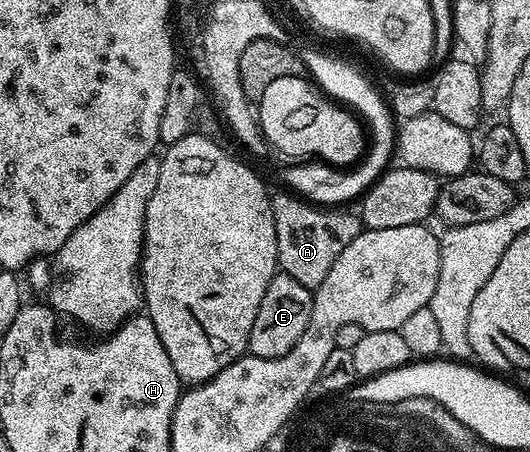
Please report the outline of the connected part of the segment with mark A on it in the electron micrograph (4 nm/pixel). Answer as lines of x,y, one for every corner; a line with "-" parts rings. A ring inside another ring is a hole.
295,194
271,196
274,225
276,226
276,261
283,274
294,277
298,285
306,285
314,289
326,281
326,273
330,273
334,261
354,237
362,230
359,214
346,209
325,209
313,205

